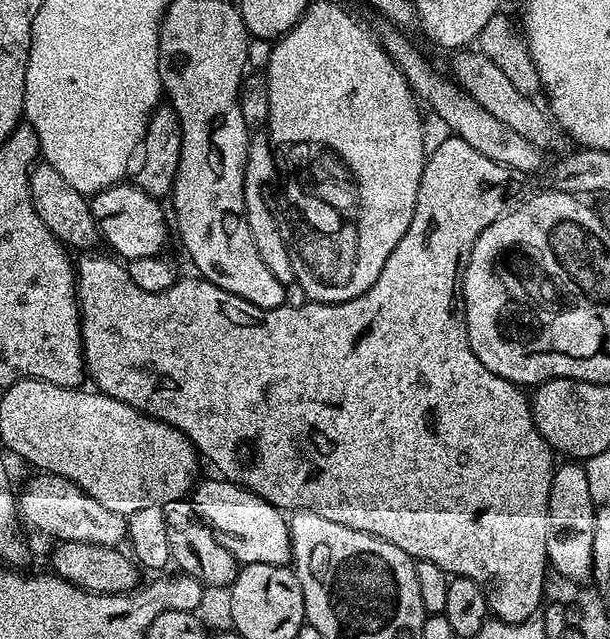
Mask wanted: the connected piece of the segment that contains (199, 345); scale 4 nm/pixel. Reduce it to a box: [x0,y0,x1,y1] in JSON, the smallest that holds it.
[75,135,555,623]

